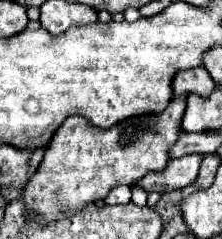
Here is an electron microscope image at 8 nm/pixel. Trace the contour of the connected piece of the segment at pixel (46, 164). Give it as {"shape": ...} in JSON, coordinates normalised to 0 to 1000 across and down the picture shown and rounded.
{"shape":[[[788,406],[734,473],[545,506],[500,540],[410,531],[374,490],[311,490],[239,565],[221,632],[95,799],[113,874],[158,933],[221,933],[365,883],[392,849],[464,833],[527,774],[599,774],[671,715],[743,707],[761,615],[806,573],[806,506],[833,473],[833,406]]]}

